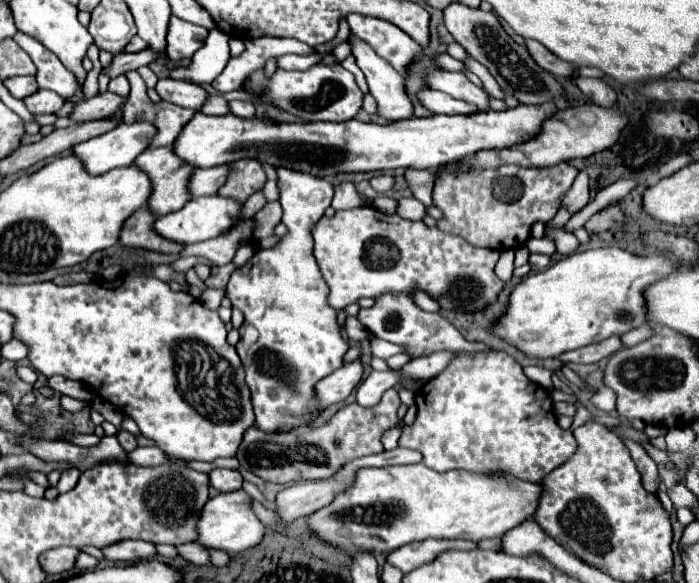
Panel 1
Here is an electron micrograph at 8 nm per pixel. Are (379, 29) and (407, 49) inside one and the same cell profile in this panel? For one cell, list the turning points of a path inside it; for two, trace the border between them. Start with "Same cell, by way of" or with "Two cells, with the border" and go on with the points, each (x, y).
Same cell, by way of (394, 35)

